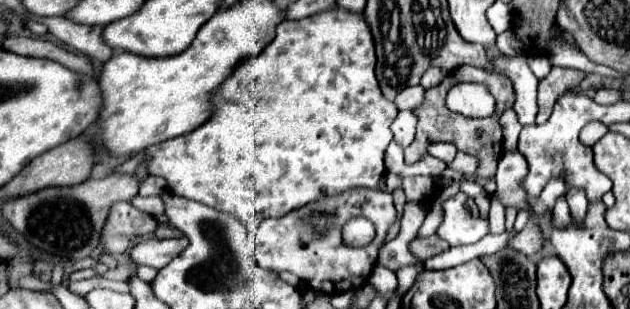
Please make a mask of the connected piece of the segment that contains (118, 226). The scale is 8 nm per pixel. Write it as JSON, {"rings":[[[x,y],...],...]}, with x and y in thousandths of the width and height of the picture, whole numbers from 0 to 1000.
{"rings":[[[190,650],[175,670],[159,780],[171,825],[187,832],[200,812],[210,767],[244,748],[248,748],[248,709],[241,696],[216,676],[210,657]]]}

